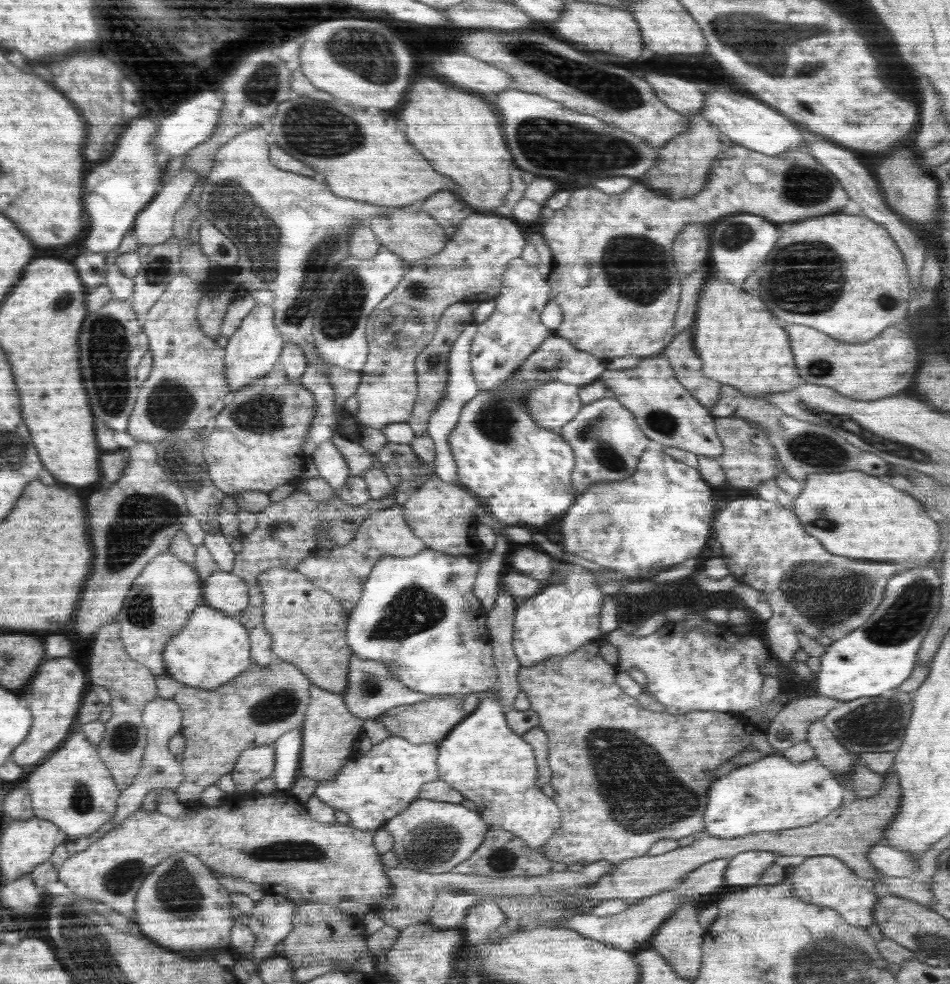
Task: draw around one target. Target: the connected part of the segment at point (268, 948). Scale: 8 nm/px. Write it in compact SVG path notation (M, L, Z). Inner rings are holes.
M279 892L266 894L255 902L250 918L245 922L255 936L255 943L251 950L255 960L276 955L276 944L284 940L294 926L292 918L296 907L292 899Z

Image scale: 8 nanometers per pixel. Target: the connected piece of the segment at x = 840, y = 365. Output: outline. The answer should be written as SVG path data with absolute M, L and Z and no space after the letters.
M786 325L791 351L799 375L806 383L836 388L844 396L870 401L884 396L903 394L913 383L920 362L920 350L906 330L888 328L872 342L846 344L804 325Z

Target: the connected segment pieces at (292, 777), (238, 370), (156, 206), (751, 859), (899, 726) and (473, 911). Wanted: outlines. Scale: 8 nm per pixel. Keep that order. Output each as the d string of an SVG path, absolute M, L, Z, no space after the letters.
M298 727L273 742L276 750L276 768L273 770L272 779L278 790L290 789L296 782L302 735L303 729Z
M256 305L239 324L238 330L228 339L223 361L230 396L258 378L265 377L280 360L281 350L285 348L286 342L284 334L277 330L274 323L275 314L275 308L272 306Z
M189 169L181 170L176 175L168 178L168 182L163 183L159 188L157 195L148 203L148 206L136 216L131 234L136 237L138 246L149 244L150 246L162 244L173 236L173 220L174 214L185 202L185 198L191 191L191 188L200 180L197 172L191 172Z
M750 850L733 856L724 871L725 885L747 887L758 885L760 875L773 865L778 857L781 857L781 854L768 850Z
M889 694L881 698L863 697L842 701L829 714L823 716L822 722L833 732L836 740L850 752L881 753L897 751L905 737L911 717L913 704L899 702Z
M480 903L467 911L468 916L462 921L466 944L475 945L492 937L492 934L497 934L496 929L508 919L494 903Z

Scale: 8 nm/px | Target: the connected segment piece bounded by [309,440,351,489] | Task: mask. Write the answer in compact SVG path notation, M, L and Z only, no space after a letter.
M332 440L322 443L309 459L317 470L317 476L323 478L332 488L342 488L351 476L343 456L332 443Z

